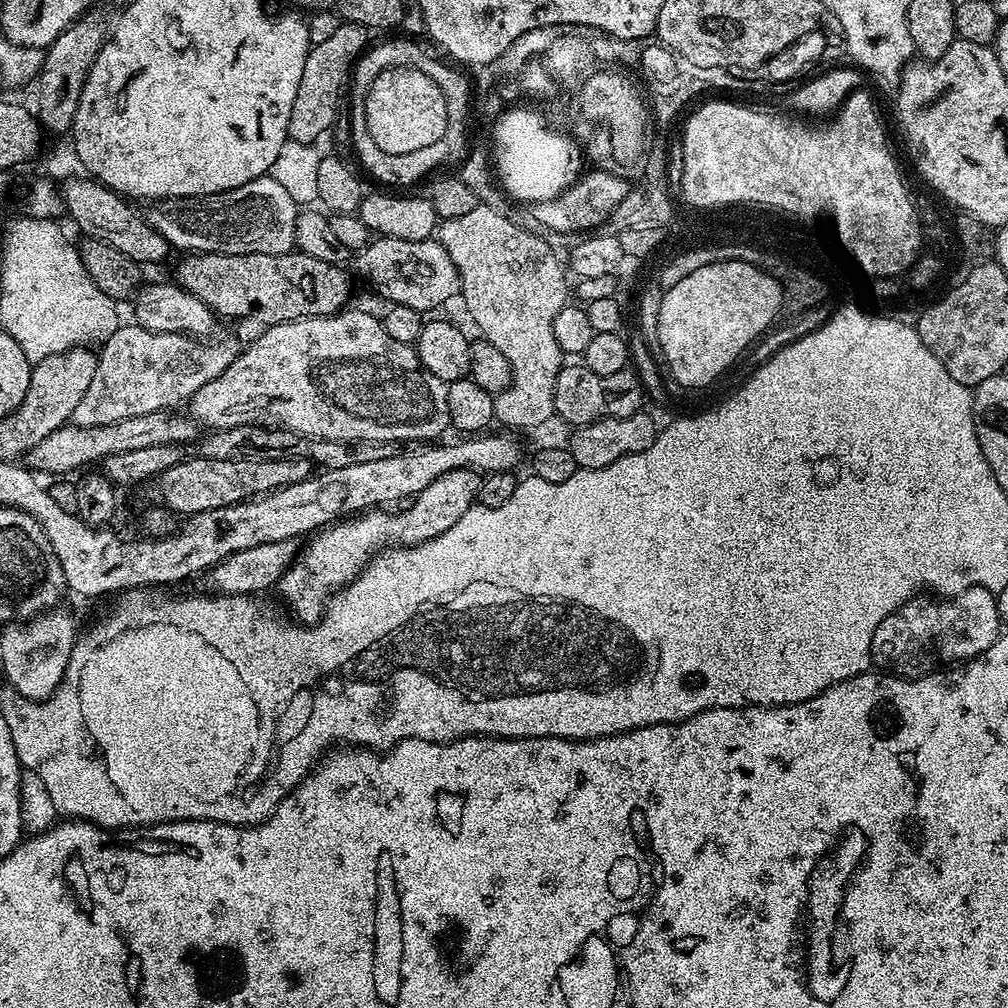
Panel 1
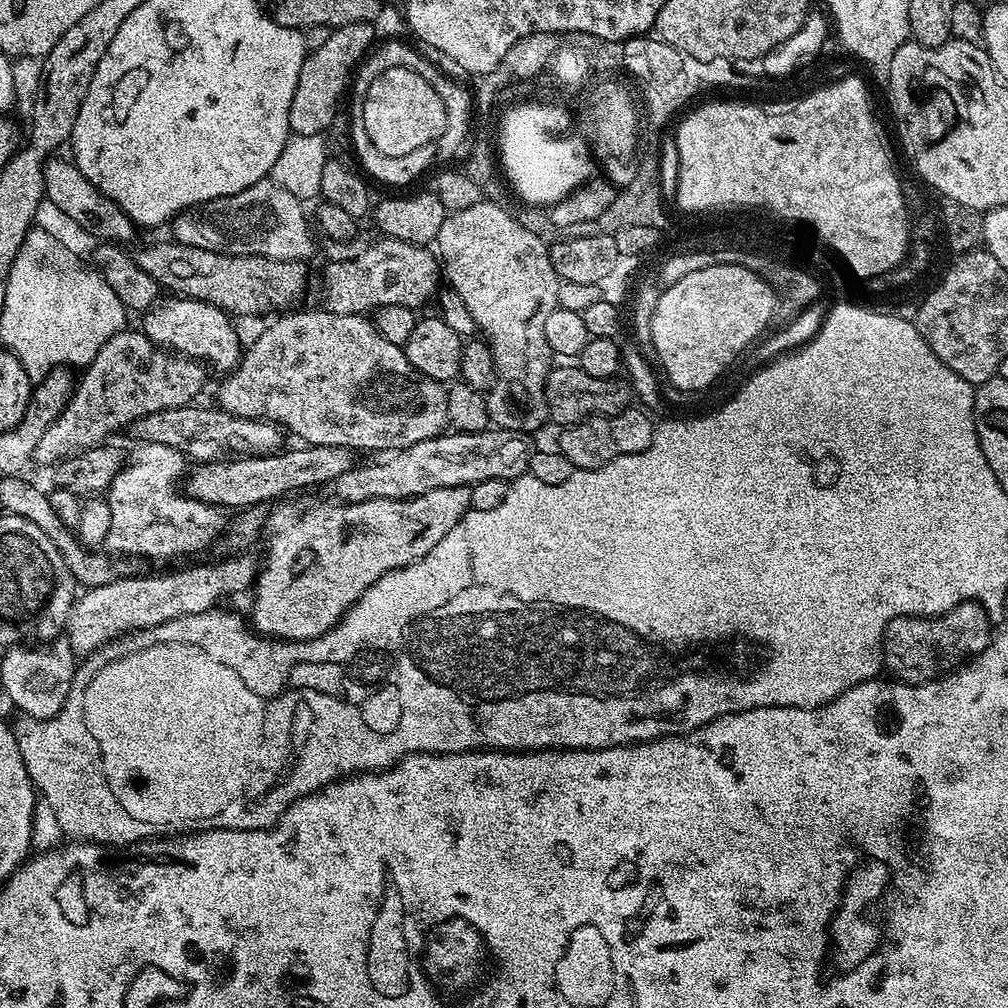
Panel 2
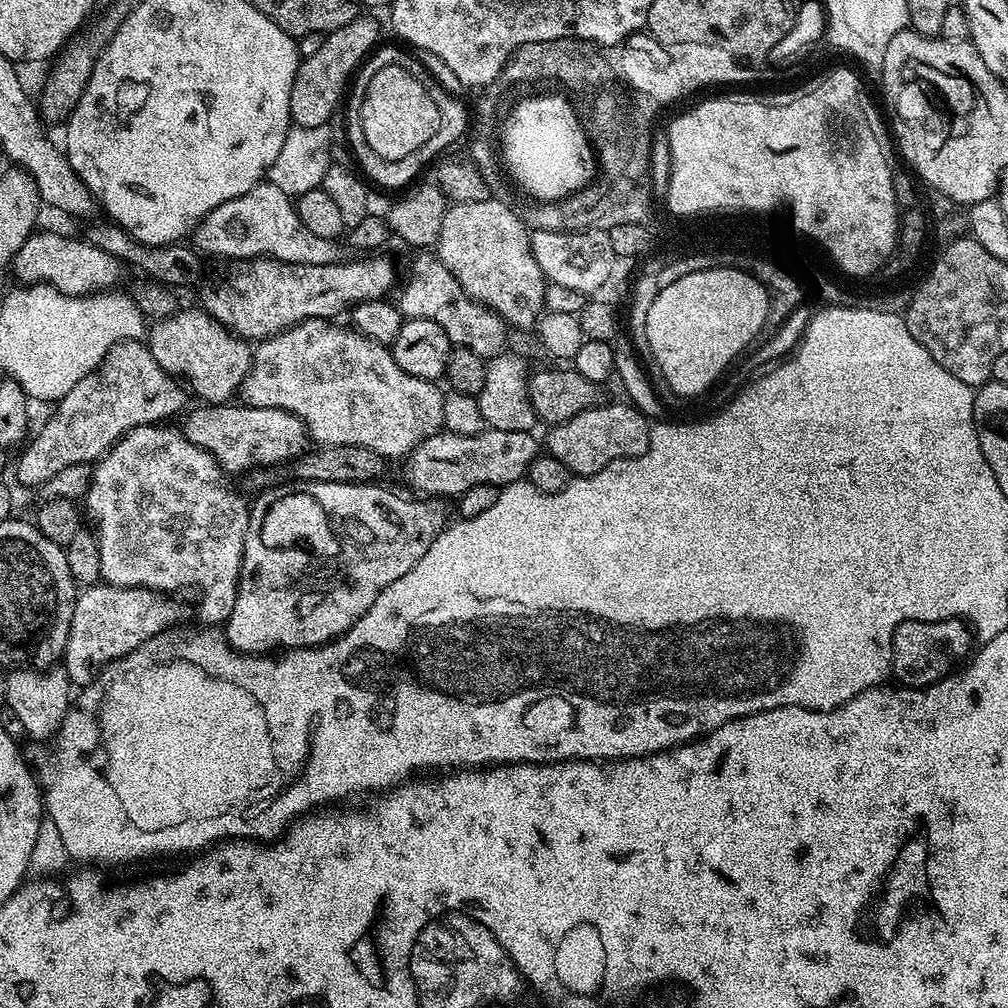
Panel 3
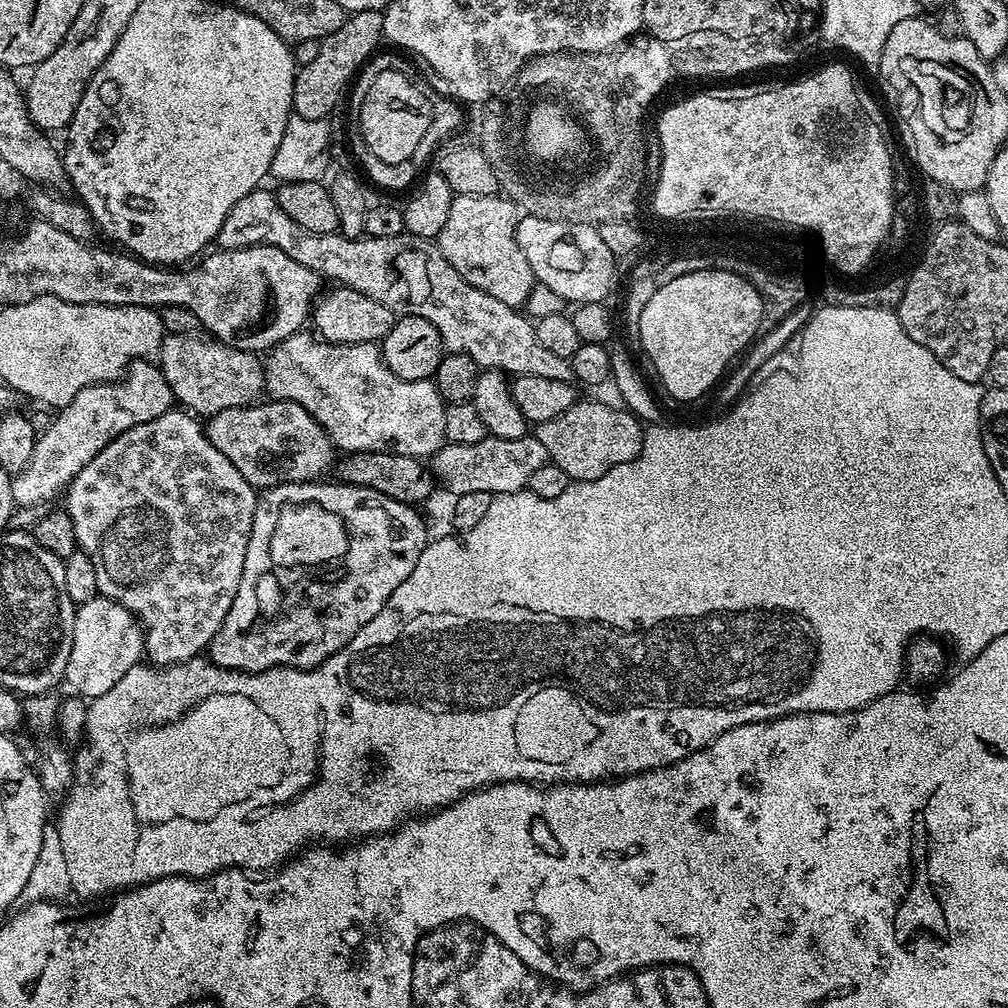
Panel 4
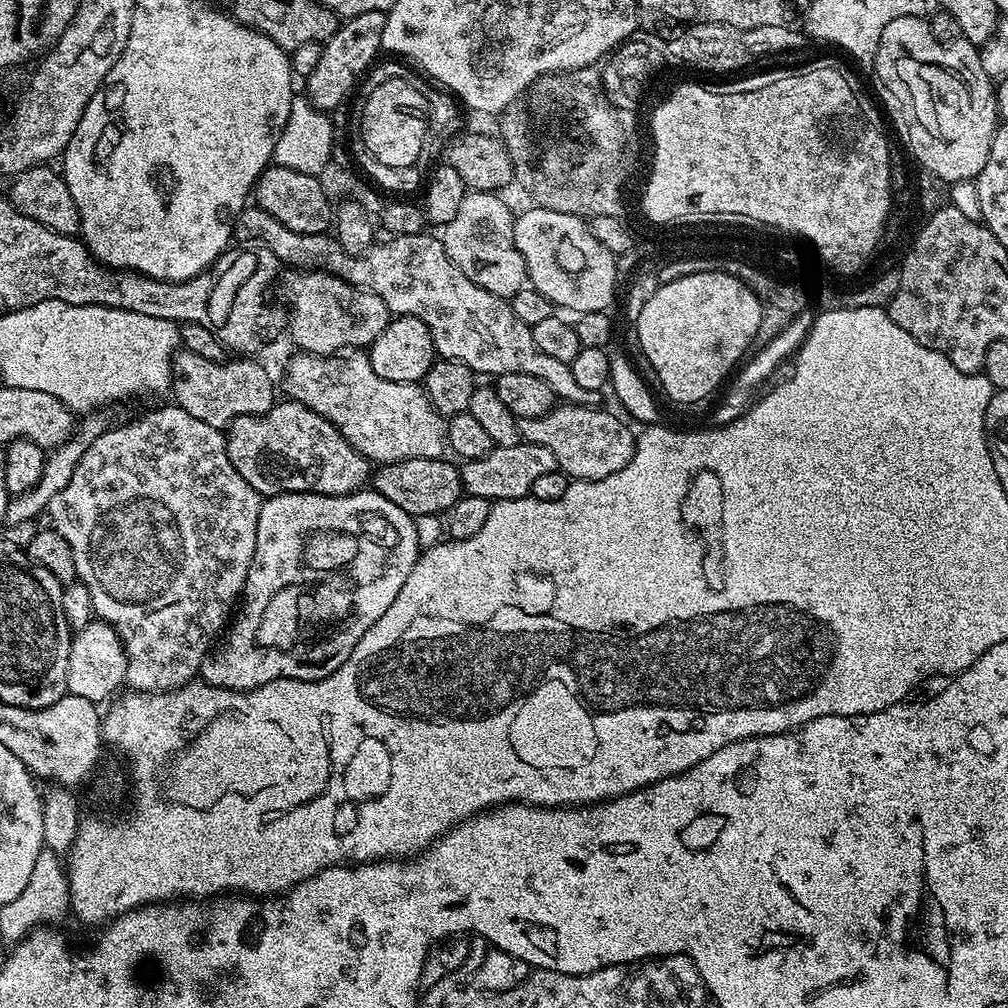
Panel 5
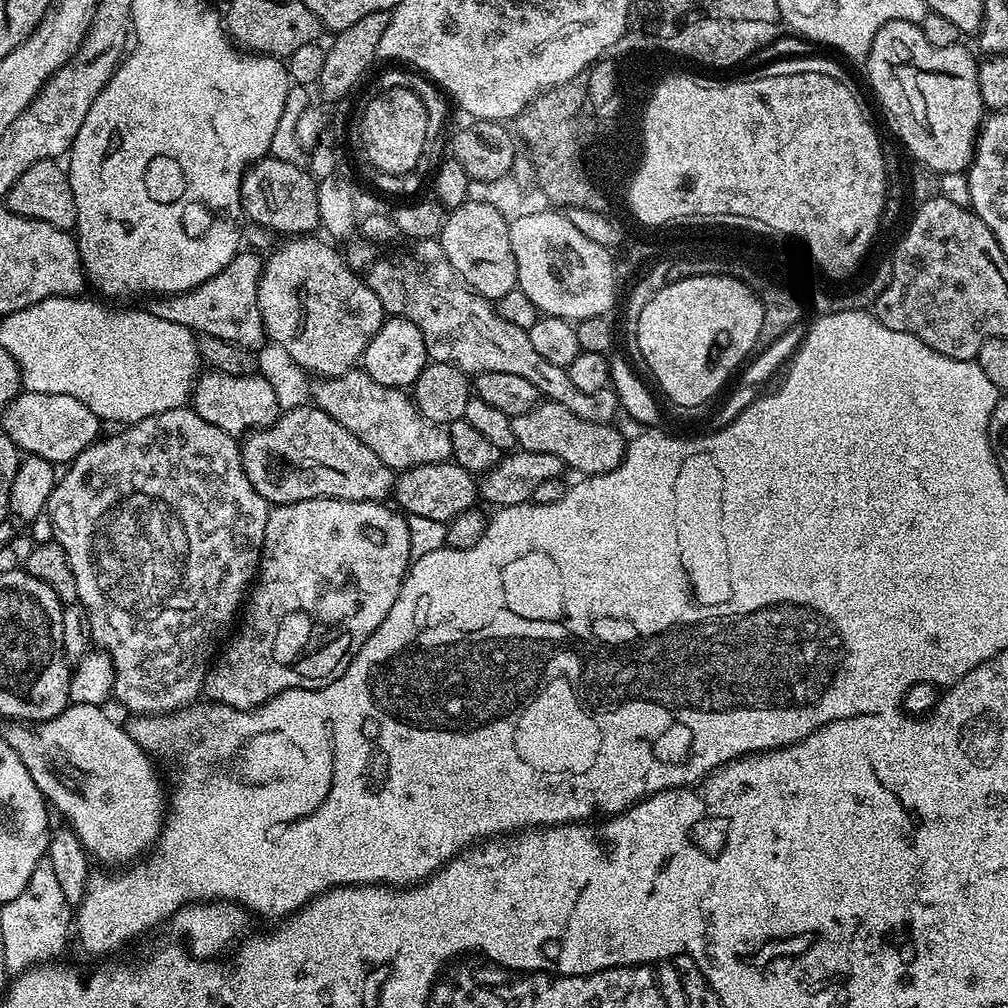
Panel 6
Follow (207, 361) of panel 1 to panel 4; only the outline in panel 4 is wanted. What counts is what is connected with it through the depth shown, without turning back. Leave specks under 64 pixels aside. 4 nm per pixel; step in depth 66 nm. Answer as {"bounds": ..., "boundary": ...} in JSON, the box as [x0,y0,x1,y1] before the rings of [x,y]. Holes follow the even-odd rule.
{"bounds":[12,360,174,509],"boundary":[[[134,360],[128,365],[119,380],[106,384],[97,384],[94,388],[84,388],[64,408],[55,413],[56,416],[48,424],[48,429],[41,431],[36,437],[34,454],[30,454],[30,462],[19,474],[12,477],[12,502],[17,509],[32,508],[35,504],[44,504],[55,498],[58,492],[63,493],[74,477],[118,434],[130,430],[134,426],[142,426],[142,422],[154,422],[154,418],[162,418],[162,414],[173,411],[174,397],[166,378],[155,363],[146,360]]]}

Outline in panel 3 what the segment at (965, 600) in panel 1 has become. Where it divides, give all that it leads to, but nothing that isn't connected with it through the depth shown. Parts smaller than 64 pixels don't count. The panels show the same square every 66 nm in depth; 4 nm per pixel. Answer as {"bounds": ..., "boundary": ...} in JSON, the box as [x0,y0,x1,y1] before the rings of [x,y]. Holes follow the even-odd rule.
{"bounds":[891,620,974,688],"boundary":[[[907,620],[894,630],[891,675],[909,688],[927,688],[949,675],[973,651],[972,644],[974,648],[972,629],[963,620]]]}

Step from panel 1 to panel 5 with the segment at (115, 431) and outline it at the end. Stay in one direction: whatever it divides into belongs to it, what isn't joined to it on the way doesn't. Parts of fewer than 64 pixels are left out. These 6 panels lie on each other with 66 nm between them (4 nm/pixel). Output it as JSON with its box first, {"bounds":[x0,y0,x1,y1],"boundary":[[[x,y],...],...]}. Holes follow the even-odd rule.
{"bounds":[226,399,370,497],"boundary":[[[281,399],[261,416],[243,416],[234,418],[234,422],[226,429],[230,462],[234,462],[234,470],[254,486],[261,497],[281,496],[291,492],[313,492],[327,496],[345,496],[351,492],[359,492],[369,483],[370,462],[322,414],[314,414],[306,406],[296,400]]]}

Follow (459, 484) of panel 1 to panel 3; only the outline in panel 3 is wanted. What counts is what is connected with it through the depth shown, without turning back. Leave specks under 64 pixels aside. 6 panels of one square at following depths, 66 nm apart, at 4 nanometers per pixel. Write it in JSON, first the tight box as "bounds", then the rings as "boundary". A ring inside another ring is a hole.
{"bounds":[222,482,442,654],"boundary":[[[303,482],[300,488],[292,488],[289,492],[284,492],[268,508],[267,495],[260,496],[250,508],[248,518],[248,533],[244,543],[244,560],[240,563],[240,583],[236,589],[236,601],[234,610],[228,616],[222,628],[222,635],[227,640],[230,647],[237,652],[247,652],[249,654],[272,654],[277,650],[291,650],[294,648],[318,648],[321,644],[330,644],[338,636],[342,636],[358,618],[362,618],[374,606],[378,594],[390,582],[398,582],[402,574],[410,574],[414,570],[416,563],[430,550],[430,546],[435,542],[436,537],[442,531],[440,516],[431,508],[428,503],[420,498],[407,500],[404,496],[395,496],[388,488],[379,488],[379,483],[371,484],[339,484],[338,482]]]}

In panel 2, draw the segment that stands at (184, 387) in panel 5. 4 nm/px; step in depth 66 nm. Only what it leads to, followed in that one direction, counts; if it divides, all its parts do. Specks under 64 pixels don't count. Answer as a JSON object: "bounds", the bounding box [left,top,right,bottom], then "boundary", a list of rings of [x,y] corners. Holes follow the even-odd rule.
{"bounds":[142,298,242,374],"boundary":[[[164,298],[143,313],[142,320],[144,335],[157,348],[191,356],[193,360],[203,362],[209,369],[217,368],[220,374],[231,372],[240,362],[242,343],[240,344],[240,336],[232,325],[233,317],[218,306],[204,300]]]}

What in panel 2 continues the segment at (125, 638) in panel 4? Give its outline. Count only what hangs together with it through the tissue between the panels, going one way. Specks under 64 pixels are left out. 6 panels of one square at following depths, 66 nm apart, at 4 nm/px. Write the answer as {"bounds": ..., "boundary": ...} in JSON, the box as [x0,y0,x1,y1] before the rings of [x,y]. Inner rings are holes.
{"bounds":[66,554,259,656],"boundary":[[[232,554],[225,557],[224,561],[214,564],[198,564],[190,568],[184,568],[174,574],[162,574],[160,576],[136,576],[134,578],[117,577],[110,583],[87,589],[73,605],[72,612],[68,616],[66,639],[78,656],[88,656],[104,645],[112,642],[124,632],[143,631],[145,628],[154,628],[165,624],[170,620],[176,620],[182,616],[197,616],[198,613],[213,611],[218,600],[238,594],[247,593],[254,585],[256,575],[259,572],[259,563],[248,556],[250,554]]]}

